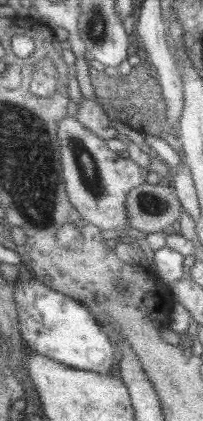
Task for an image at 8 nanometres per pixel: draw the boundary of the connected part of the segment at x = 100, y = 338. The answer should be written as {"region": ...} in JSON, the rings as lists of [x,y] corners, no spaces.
{"region":[[[33,277],[31,281],[17,280],[17,302],[23,324],[23,335],[30,350],[50,359],[68,364],[77,370],[104,374],[110,373],[114,362],[114,348],[108,334],[100,328],[96,318],[76,297],[51,288],[44,281]]]}

